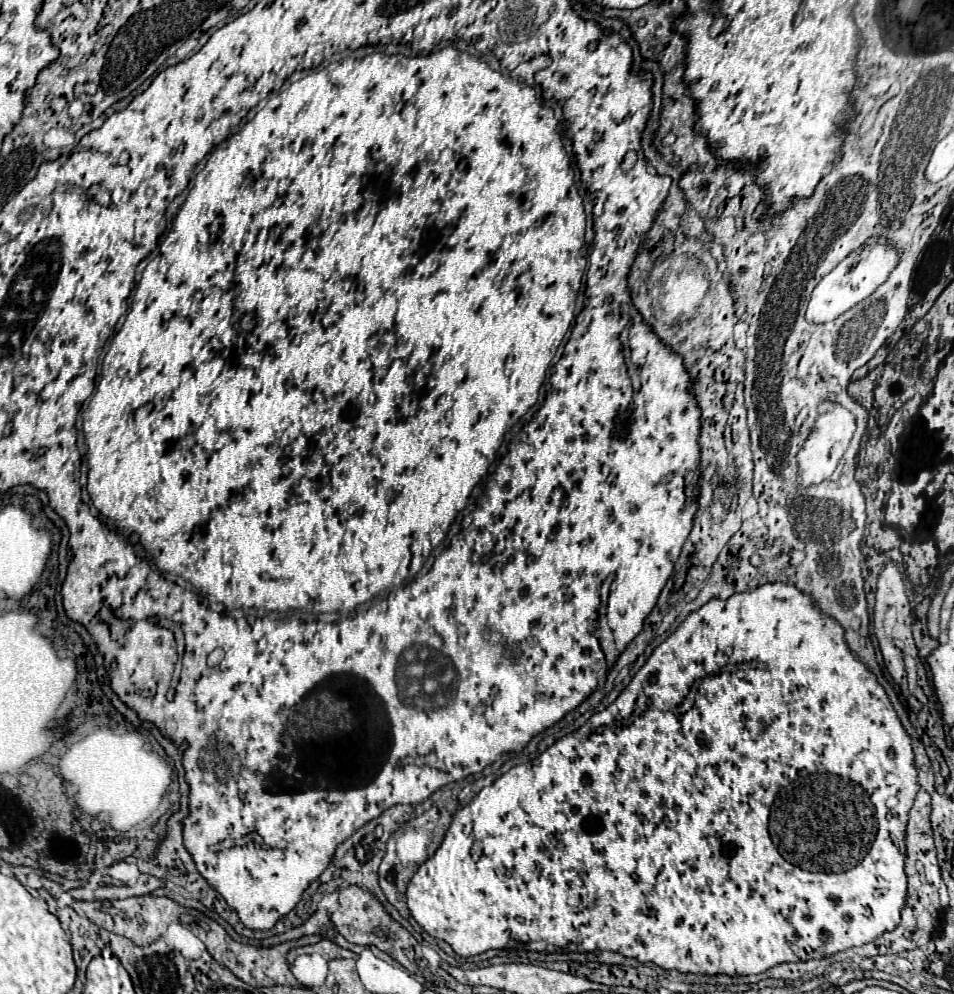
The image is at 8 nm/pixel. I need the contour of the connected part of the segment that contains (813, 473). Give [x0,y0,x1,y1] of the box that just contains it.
[798,403,854,485]

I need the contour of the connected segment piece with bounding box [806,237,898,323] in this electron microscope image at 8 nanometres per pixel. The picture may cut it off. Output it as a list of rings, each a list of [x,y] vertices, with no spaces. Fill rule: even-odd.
[[[868,239],[868,243],[862,247],[862,251],[848,255],[834,271],[830,271],[816,291],[810,295],[810,311],[806,311],[806,319],[812,323],[828,323],[866,299],[878,285],[882,285],[888,277],[888,273],[894,269],[894,263],[898,263],[898,257],[894,251],[888,251],[888,243],[884,239]],[[844,273],[854,273],[854,279],[844,279]]]

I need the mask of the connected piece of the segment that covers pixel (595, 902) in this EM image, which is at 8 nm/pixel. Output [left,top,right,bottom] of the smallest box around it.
[406,583,918,975]

